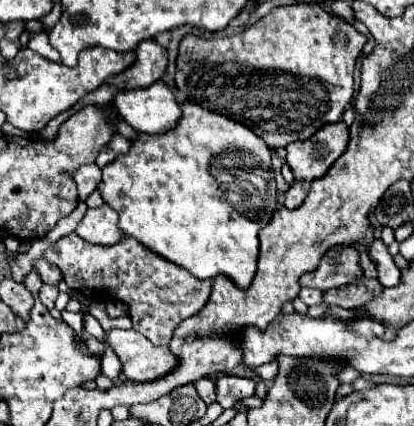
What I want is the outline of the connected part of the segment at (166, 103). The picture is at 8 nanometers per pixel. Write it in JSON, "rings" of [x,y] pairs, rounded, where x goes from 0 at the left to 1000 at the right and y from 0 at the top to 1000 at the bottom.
{"rings":[[[394,188],[360,207],[283,221],[278,254],[307,291],[345,315],[399,315],[437,282],[432,239]]]}

